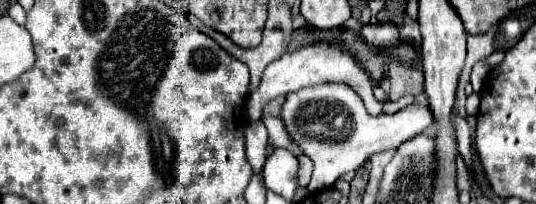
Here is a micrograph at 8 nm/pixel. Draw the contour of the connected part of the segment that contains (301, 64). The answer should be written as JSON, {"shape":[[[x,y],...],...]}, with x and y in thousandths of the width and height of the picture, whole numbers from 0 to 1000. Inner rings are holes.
{"shape":[[[588,211],[588,221],[562,230],[554,250],[535,250],[524,289],[502,309],[494,358],[491,358],[491,397],[487,397],[483,436],[465,456],[465,475],[457,495],[457,554],[461,554],[465,593],[483,593],[487,554],[494,534],[494,525],[483,525],[483,515],[491,515],[494,495],[517,475],[521,456],[535,466],[543,446],[558,446],[565,426],[584,426],[584,417],[595,417],[595,407],[644,407],[677,485],[681,534],[692,564],[711,554],[715,515],[696,475],[696,417],[692,417],[688,358],[662,299],[662,279],[651,250],[644,250],[629,221],[618,221],[618,211]]]}

